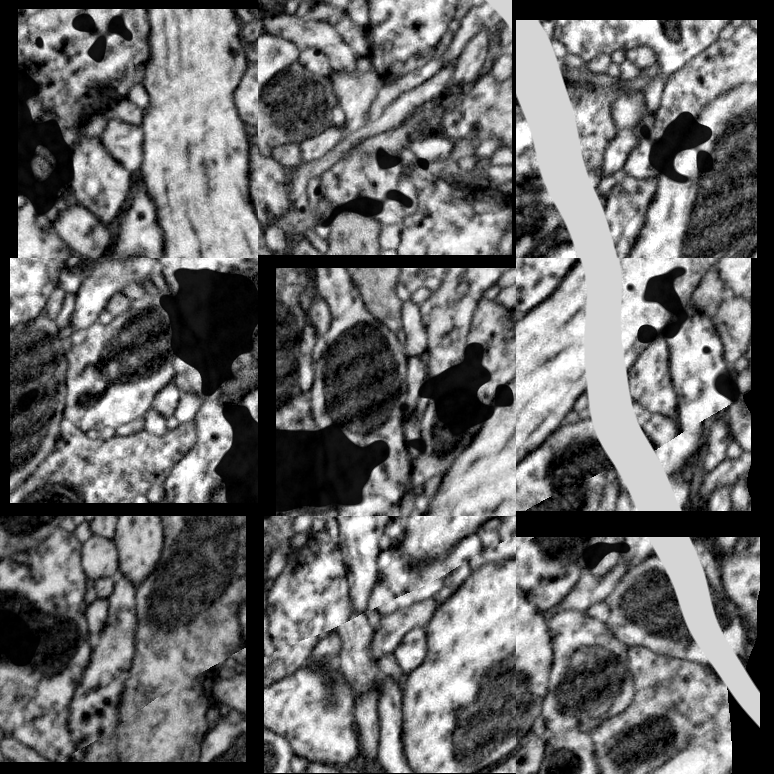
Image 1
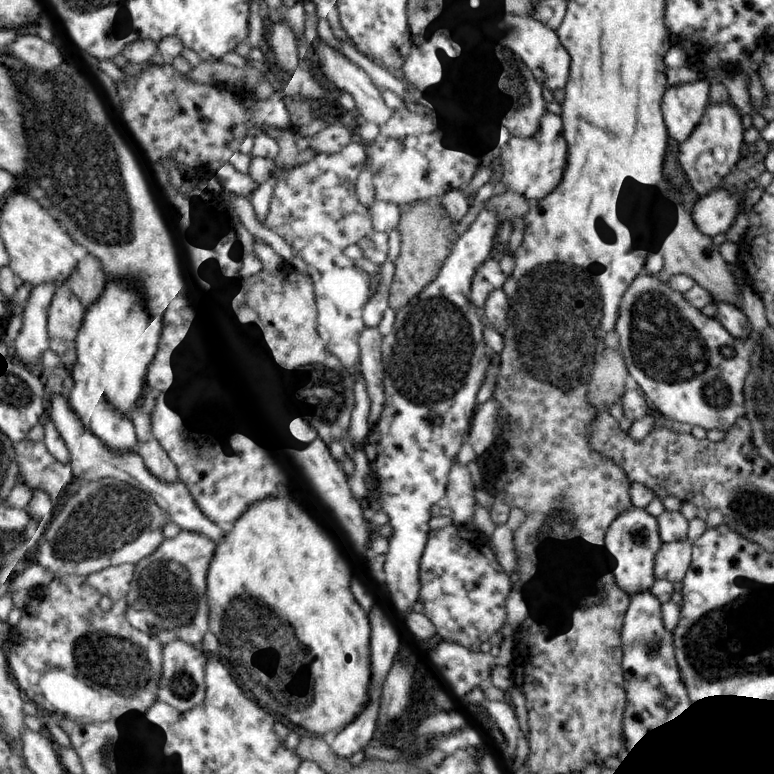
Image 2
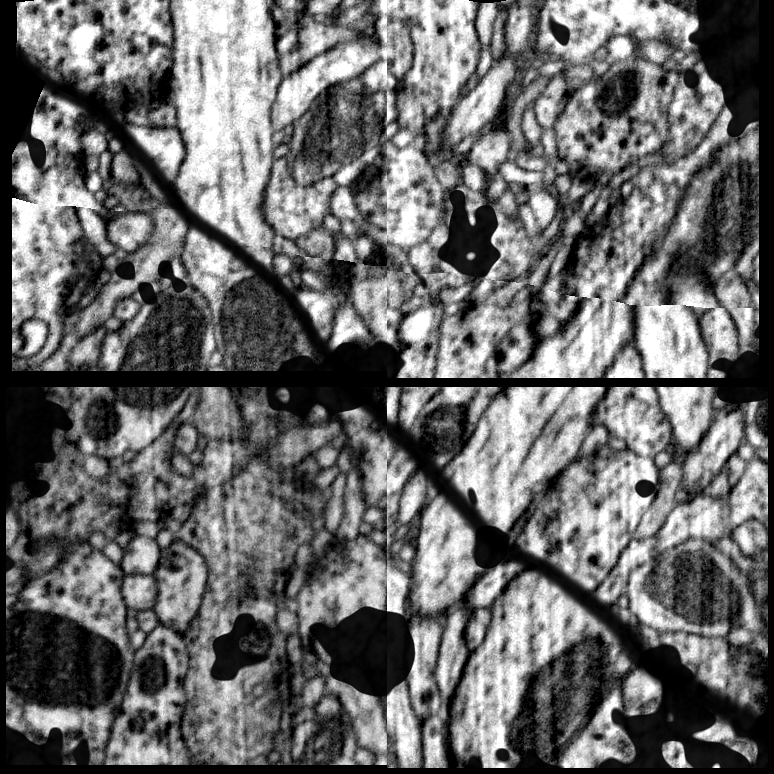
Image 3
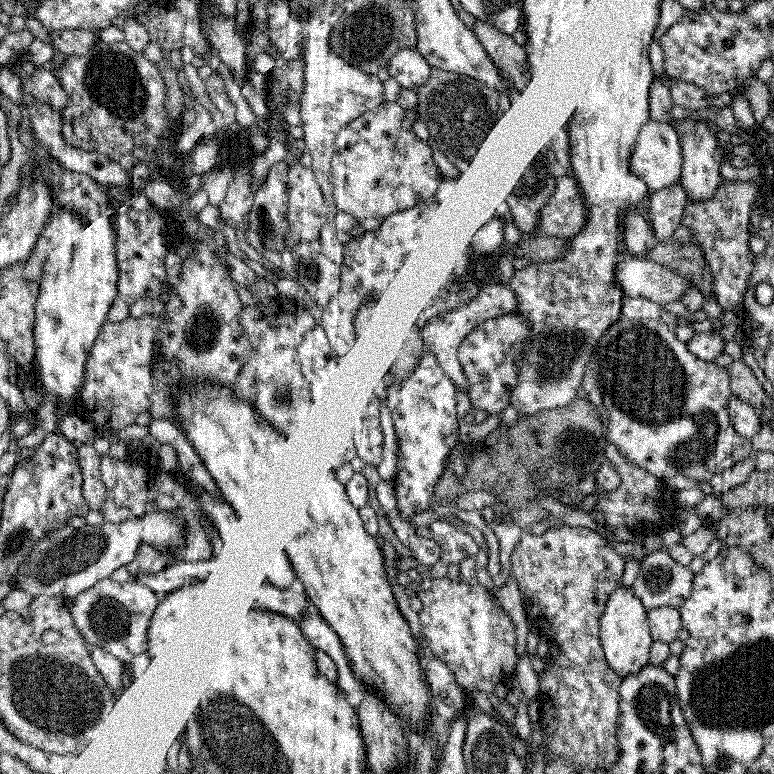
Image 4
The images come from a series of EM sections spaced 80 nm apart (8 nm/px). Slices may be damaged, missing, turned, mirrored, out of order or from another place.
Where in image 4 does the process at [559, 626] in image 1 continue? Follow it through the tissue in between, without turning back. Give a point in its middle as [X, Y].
[114, 615]

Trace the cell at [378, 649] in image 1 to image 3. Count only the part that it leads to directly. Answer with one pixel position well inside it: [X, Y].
[486, 590]

